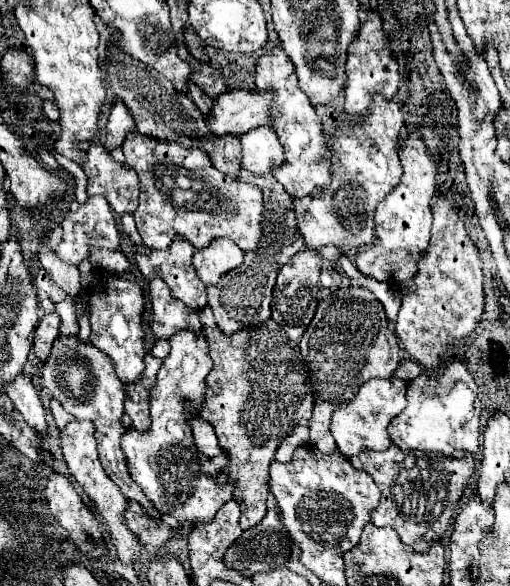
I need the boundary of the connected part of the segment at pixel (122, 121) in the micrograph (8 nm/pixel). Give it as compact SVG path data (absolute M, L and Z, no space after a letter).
M117 100L107 116L107 136L105 136L105 148L107 152L119 148L127 136L127 132L133 132L135 124L133 118L129 116L125 104Z

